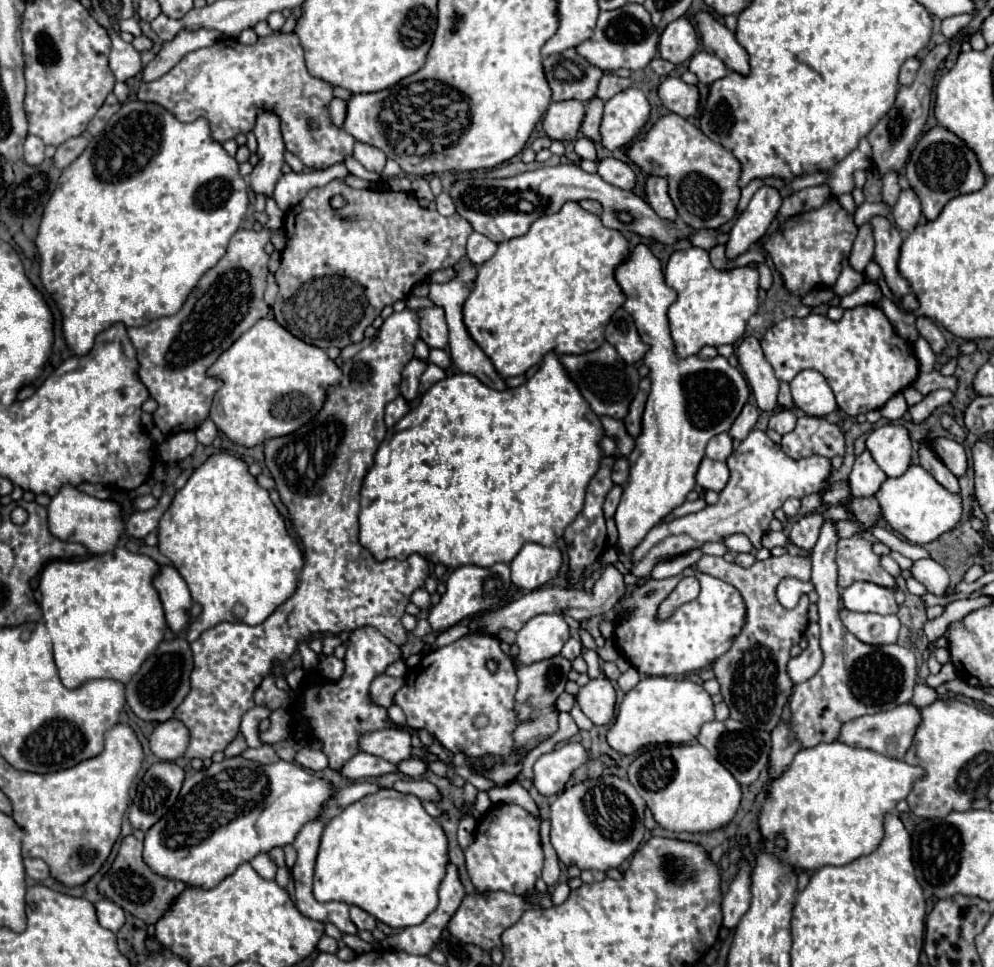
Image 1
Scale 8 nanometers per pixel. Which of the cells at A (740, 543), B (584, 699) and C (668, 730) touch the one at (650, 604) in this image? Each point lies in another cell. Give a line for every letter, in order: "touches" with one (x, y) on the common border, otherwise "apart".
A: apart
B: apart
C: touches (663, 675)

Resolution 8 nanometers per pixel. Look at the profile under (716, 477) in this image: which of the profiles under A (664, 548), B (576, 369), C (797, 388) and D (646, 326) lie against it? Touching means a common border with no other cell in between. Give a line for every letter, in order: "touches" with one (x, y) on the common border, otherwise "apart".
A: touches (728, 475)
B: apart
C: apart
D: touches (696, 471)

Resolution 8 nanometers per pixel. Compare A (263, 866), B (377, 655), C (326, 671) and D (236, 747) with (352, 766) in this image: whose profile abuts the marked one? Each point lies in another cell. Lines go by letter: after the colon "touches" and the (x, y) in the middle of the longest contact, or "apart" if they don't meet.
A: apart
B: touches (348, 759)
C: apart
D: apart

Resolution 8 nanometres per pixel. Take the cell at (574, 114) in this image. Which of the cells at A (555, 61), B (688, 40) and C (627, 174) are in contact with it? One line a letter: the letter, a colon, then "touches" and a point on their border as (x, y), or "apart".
A: touches (568, 99)
B: apart
C: apart

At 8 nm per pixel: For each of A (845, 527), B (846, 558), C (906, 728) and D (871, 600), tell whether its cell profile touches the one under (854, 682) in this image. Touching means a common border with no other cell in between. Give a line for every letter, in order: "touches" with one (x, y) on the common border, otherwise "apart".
A: touches (836, 529)
B: touches (836, 565)
C: touches (867, 714)
D: touches (840, 598)

